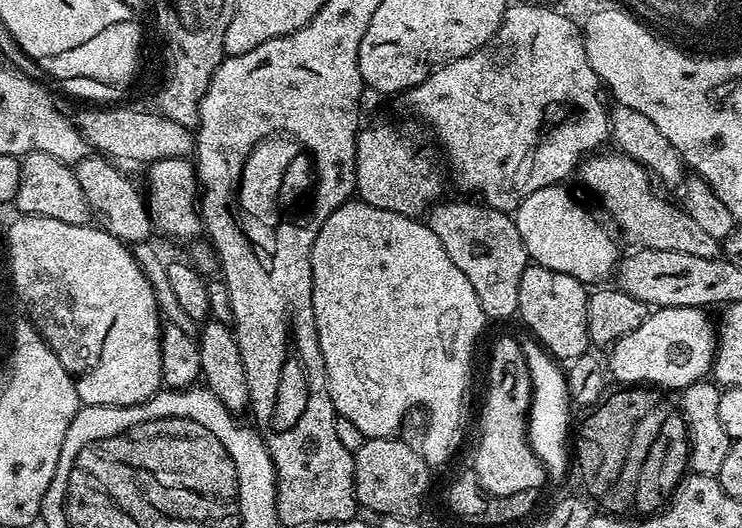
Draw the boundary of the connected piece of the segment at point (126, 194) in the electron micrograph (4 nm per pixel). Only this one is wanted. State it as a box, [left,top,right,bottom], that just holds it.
[74,154,154,246]

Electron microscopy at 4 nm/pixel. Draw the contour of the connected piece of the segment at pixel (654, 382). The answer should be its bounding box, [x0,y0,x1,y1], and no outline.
[607,308,718,390]

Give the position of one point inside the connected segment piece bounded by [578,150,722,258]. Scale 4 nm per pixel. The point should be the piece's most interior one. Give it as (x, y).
(642, 214)

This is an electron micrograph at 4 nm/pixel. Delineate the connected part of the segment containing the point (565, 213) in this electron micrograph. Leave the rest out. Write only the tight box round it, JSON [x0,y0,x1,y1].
[516,184,622,286]

